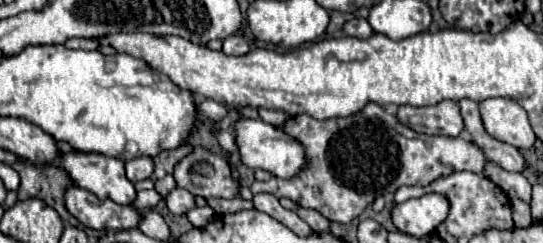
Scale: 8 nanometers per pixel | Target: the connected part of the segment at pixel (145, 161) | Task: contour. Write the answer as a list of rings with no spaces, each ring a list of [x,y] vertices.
[[[140,156],[126,162],[126,176],[130,182],[140,182],[150,178],[154,172],[154,162],[148,156]]]

